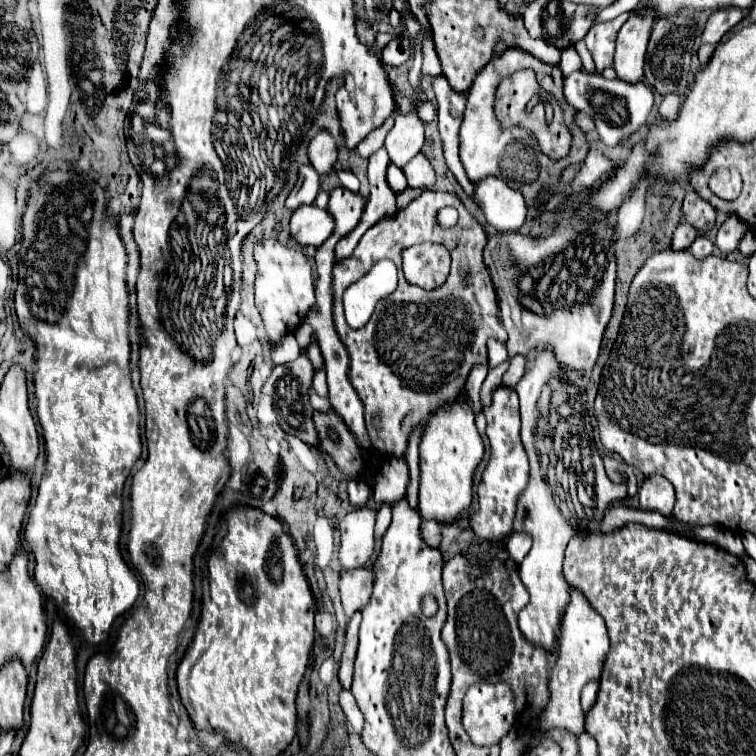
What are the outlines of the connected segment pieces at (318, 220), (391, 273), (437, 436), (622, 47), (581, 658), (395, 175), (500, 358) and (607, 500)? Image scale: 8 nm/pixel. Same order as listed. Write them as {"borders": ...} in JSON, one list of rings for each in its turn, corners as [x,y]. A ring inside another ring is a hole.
{"borders":[[[[302,205],[292,213],[290,235],[302,247],[320,247],[326,239],[330,239],[332,231],[334,219],[326,209],[318,209],[316,205]]],[[[388,259],[376,263],[370,273],[350,285],[344,293],[346,321],[352,329],[360,329],[372,317],[378,301],[392,295],[398,287],[396,265]]],[[[460,395],[450,407],[438,409],[428,419],[420,441],[420,503],[418,513],[422,519],[438,521],[440,525],[454,523],[462,511],[472,505],[472,477],[482,461],[484,443],[474,425],[474,413]]],[[[652,13],[632,15],[618,33],[614,69],[618,79],[622,79],[624,83],[638,83],[644,75],[644,59],[652,25]]],[[[572,591],[572,599],[566,607],[560,627],[560,641],[558,641],[558,661],[550,673],[554,681],[548,681],[550,689],[550,703],[556,709],[556,727],[566,729],[574,735],[584,733],[584,711],[580,707],[580,691],[590,681],[590,677],[600,677],[602,663],[610,651],[610,639],[606,635],[604,619],[586,603],[586,597],[580,591]]],[[[394,163],[388,165],[386,179],[388,179],[388,185],[390,185],[390,189],[392,189],[394,193],[400,193],[400,191],[404,191],[404,189],[408,187],[406,177],[404,177],[404,171],[402,171],[398,165],[394,165]]],[[[490,339],[490,341],[488,341],[488,367],[494,369],[494,367],[498,367],[498,365],[504,363],[504,361],[508,361],[506,347],[504,347],[500,341]]],[[[594,451],[592,455],[594,459],[594,473],[596,473],[596,483],[594,483],[594,503],[596,503],[596,519],[602,521],[604,519],[604,511],[614,505],[618,501],[618,497],[627,497],[626,483],[621,483],[620,485],[612,485],[610,479],[606,477],[604,473],[604,467],[602,467],[602,459],[600,455]]]]}

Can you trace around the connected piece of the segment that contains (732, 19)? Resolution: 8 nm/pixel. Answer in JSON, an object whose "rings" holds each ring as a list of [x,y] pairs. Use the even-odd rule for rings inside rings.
{"rings":[[[730,9],[730,11],[716,11],[710,15],[700,41],[702,43],[712,43],[716,45],[720,41],[722,35],[726,35],[734,25],[738,25],[742,21],[742,11],[738,9]]]}

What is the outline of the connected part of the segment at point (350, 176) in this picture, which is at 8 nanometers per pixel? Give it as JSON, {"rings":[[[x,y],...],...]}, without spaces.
{"rings":[[[338,171],[336,175],[338,175],[338,179],[340,179],[342,187],[346,187],[348,191],[358,193],[358,189],[360,189],[360,181],[356,179],[356,175],[354,175],[352,171]]]}

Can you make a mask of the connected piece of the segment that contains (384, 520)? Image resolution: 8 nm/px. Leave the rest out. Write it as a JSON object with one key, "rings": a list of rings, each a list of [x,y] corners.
{"rings":[[[382,505],[382,507],[378,509],[378,513],[376,513],[376,527],[374,527],[374,537],[376,537],[376,541],[380,541],[382,535],[386,533],[386,529],[388,529],[388,525],[390,525],[390,519],[392,519],[390,513],[392,513],[390,505]]]}

